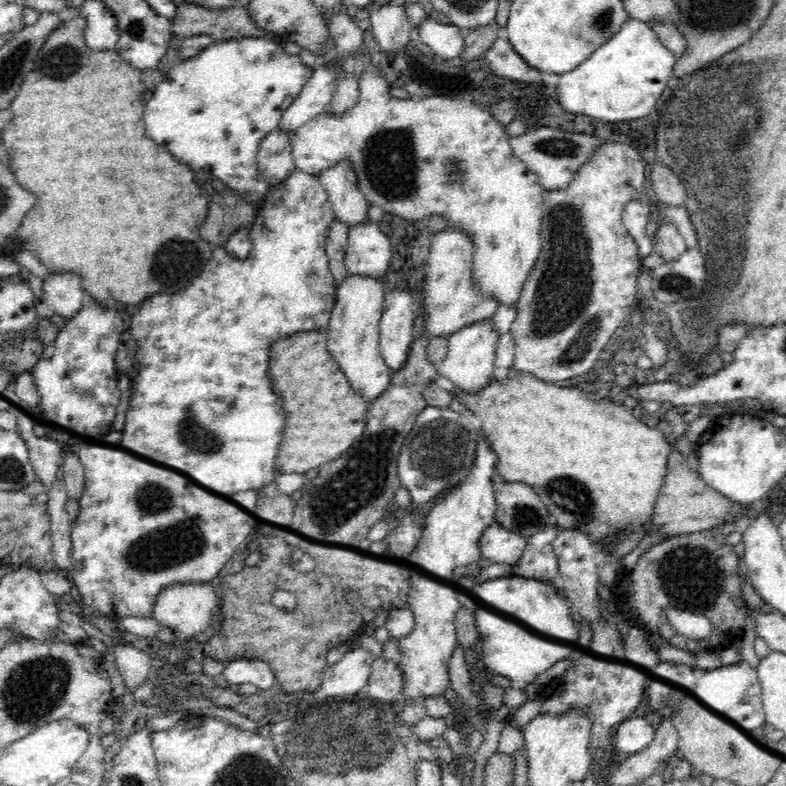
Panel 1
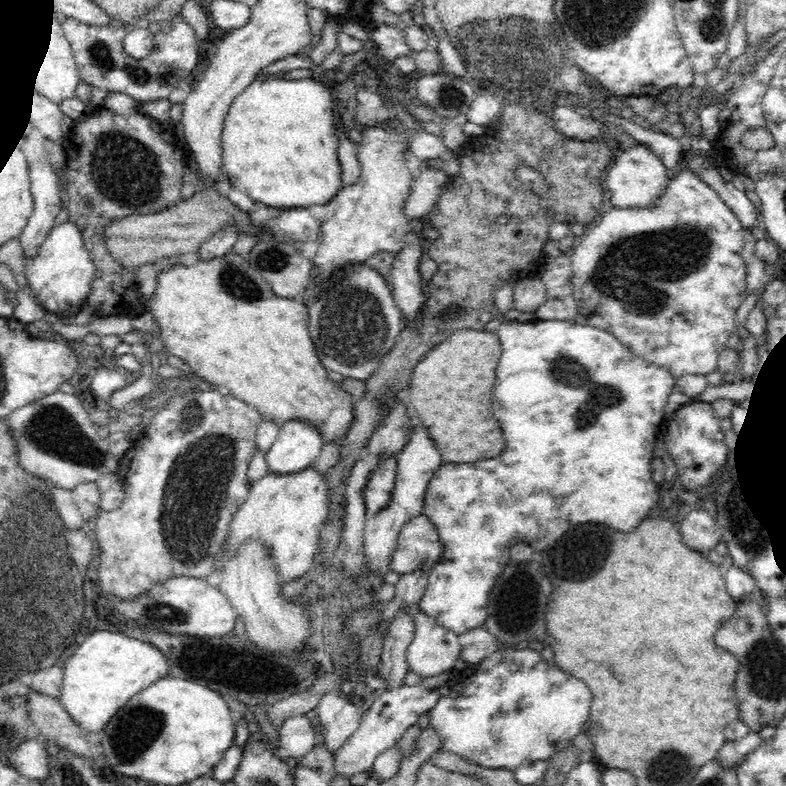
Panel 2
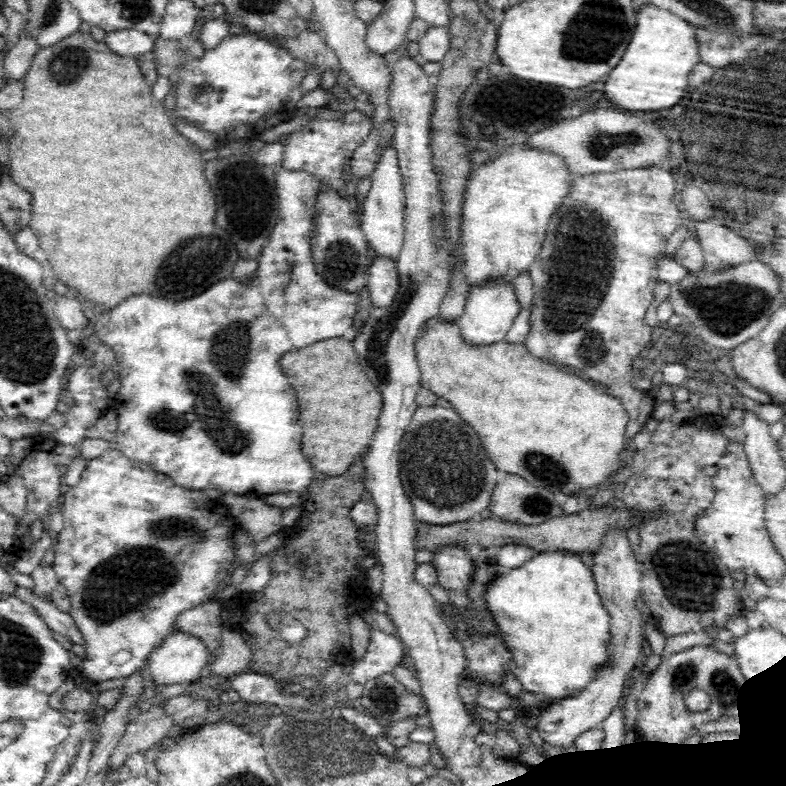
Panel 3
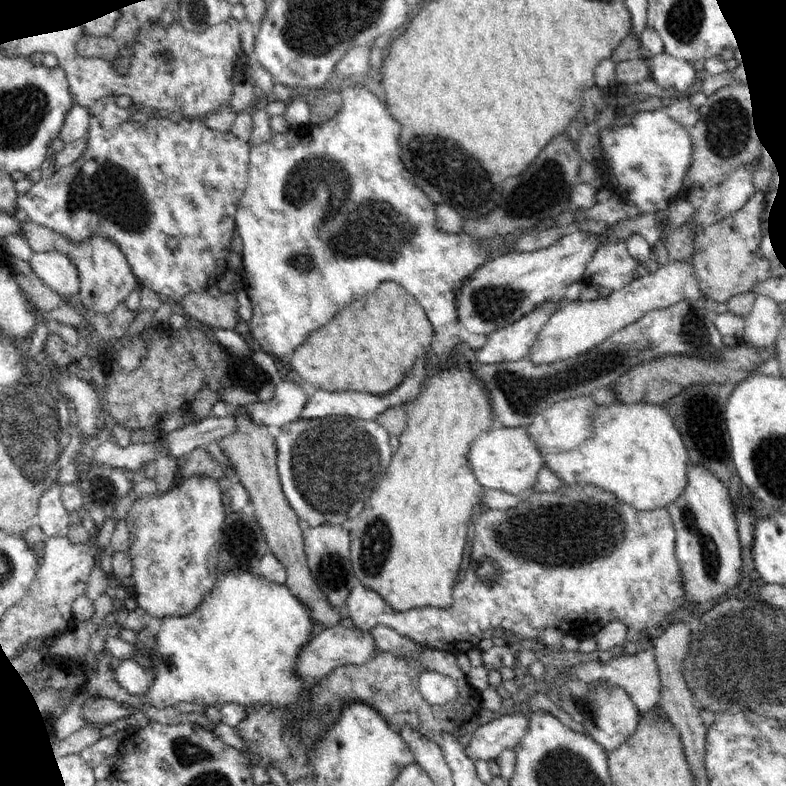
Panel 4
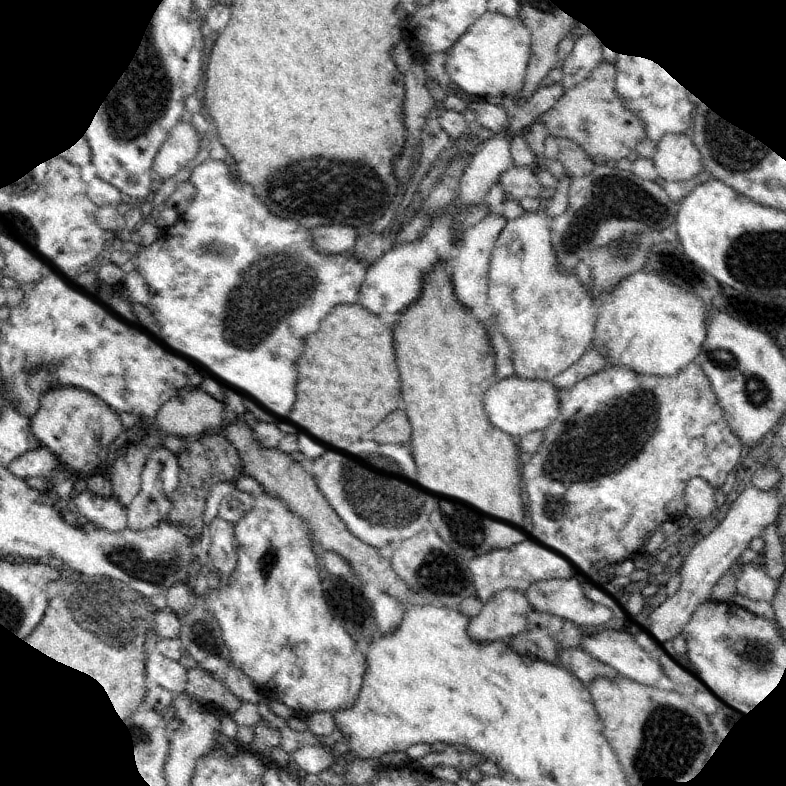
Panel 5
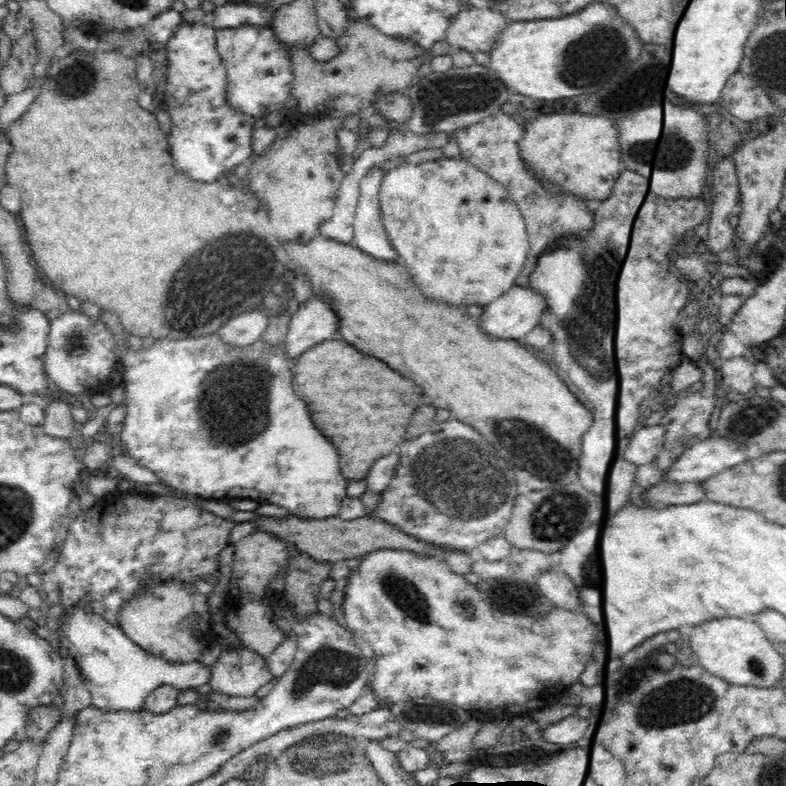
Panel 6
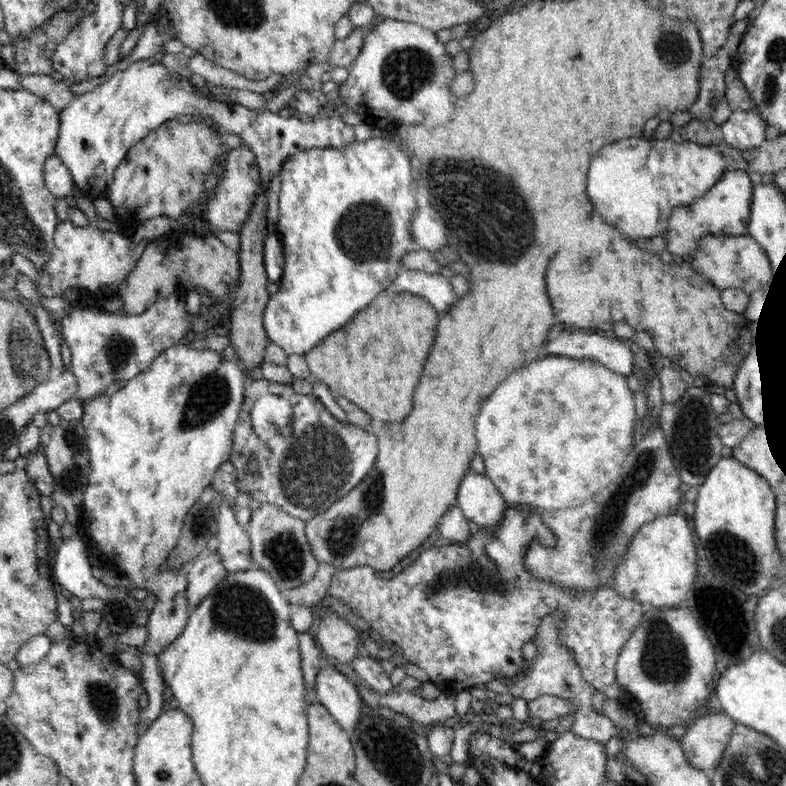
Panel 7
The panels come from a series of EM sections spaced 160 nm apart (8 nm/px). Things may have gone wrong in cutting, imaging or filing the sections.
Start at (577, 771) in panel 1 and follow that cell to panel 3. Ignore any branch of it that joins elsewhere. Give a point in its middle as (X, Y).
(618, 575)

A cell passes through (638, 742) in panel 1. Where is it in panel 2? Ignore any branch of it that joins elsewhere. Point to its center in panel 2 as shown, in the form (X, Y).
(228, 13)

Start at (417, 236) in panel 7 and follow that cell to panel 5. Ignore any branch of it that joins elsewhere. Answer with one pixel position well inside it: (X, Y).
(336, 239)

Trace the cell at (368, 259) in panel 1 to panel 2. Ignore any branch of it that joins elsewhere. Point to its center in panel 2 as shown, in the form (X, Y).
(417, 550)

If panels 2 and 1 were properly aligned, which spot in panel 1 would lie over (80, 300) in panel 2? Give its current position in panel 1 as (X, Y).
(714, 444)

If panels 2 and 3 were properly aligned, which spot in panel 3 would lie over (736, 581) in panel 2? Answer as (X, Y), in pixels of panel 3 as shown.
(27, 256)

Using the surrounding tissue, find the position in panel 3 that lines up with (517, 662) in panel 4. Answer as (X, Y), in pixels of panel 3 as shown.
(687, 361)

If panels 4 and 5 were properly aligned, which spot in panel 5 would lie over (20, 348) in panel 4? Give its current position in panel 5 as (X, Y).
(53, 543)

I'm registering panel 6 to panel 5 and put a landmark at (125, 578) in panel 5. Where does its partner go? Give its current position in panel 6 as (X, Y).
(313, 713)

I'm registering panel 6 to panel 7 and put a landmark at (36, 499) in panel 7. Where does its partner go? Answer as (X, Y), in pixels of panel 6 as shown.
(475, 759)

